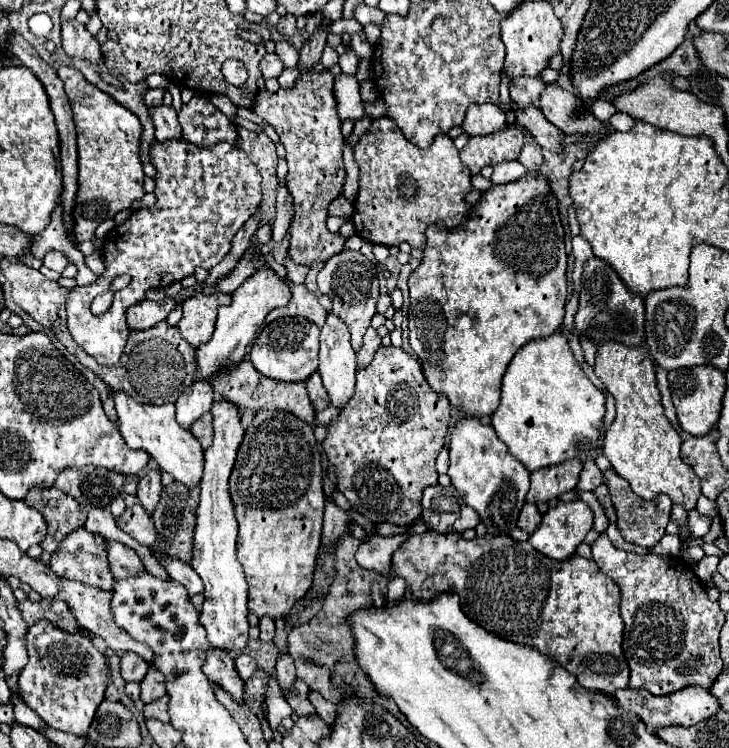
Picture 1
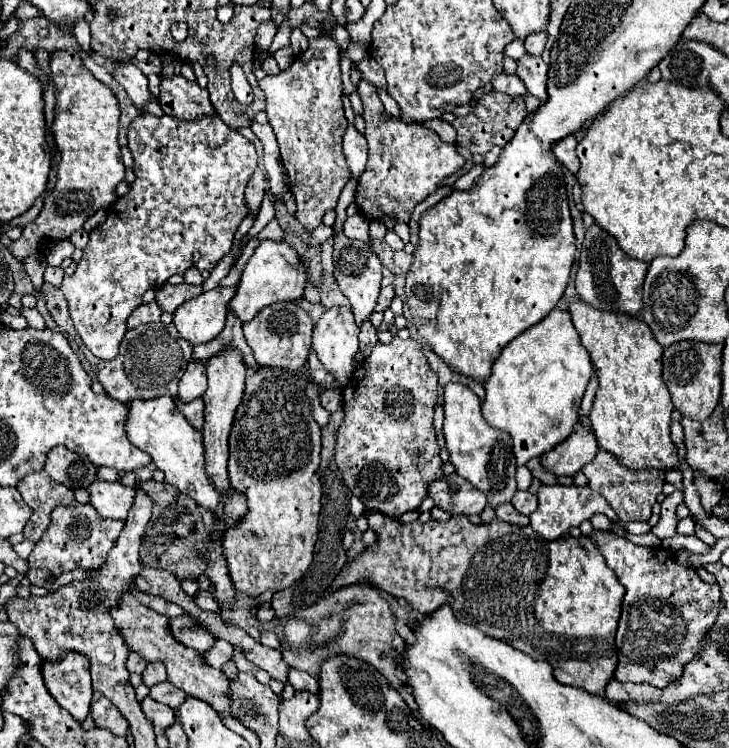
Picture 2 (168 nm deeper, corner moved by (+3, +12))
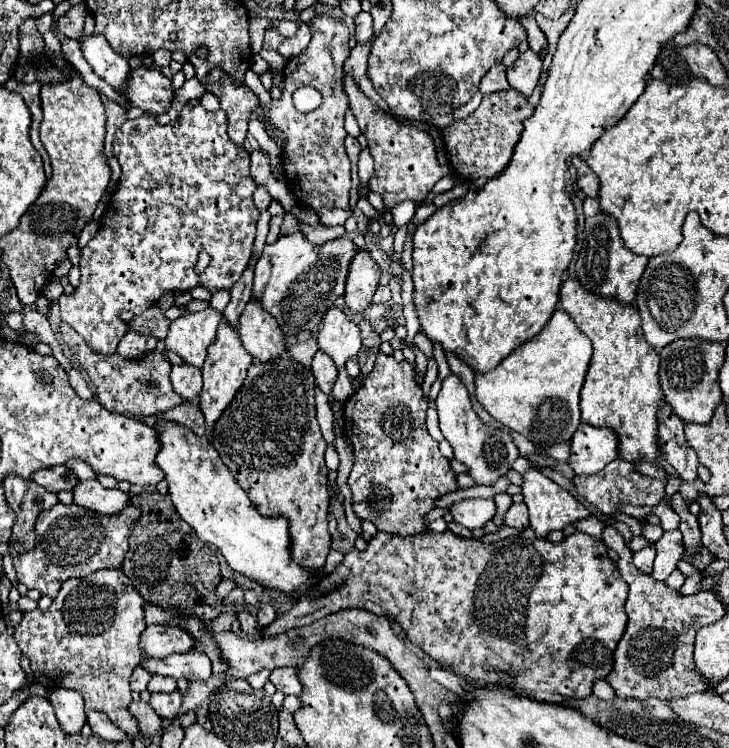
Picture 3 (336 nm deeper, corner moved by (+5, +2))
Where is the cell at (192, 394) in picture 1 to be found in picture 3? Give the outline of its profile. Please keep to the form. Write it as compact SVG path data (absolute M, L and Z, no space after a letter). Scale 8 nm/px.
M181 364L181 366L171 366L171 384L173 390L183 396L185 400L197 400L199 392L201 392L201 370L189 364Z

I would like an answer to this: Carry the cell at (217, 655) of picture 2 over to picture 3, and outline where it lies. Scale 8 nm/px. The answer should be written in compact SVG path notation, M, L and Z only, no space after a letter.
M189 650L185 654L171 654L165 658L145 658L141 666L149 674L179 678L199 678L207 680L211 676L211 660L205 652Z

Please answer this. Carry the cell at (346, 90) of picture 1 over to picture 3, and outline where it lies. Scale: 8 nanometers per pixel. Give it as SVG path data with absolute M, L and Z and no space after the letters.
M359 12L355 18L355 38L357 42L367 42L373 34L373 18L369 12Z

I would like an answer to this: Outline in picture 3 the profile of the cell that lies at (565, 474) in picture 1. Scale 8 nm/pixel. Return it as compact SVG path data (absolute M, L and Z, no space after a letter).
M581 422L571 438L569 466L575 474L595 474L615 458L619 458L617 434L609 428L595 428Z

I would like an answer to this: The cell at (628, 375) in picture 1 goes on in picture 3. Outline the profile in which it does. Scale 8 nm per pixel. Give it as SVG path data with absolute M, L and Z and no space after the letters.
M567 276L559 290L561 308L575 320L581 332L585 332L593 344L593 356L591 364L585 376L585 384L581 388L581 418L583 422L603 428L609 426L619 436L619 452L621 458L627 462L653 462L661 458L659 446L657 446L657 404L663 398L661 386L659 386L659 356L657 350L647 344L643 328L641 328L641 316L639 310L633 304L621 304L613 298L601 298L593 292L589 292L581 282L577 282L573 276Z

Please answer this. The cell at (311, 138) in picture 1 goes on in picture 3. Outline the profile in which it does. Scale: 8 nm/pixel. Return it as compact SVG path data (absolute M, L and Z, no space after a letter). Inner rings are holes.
M321 14L309 22L311 42L295 58L289 58L283 76L285 88L281 100L271 100L271 122L283 130L285 148L285 182L293 190L299 204L309 206L319 212L323 206L337 206L349 210L349 190L351 190L351 164L345 154L343 140L347 136L343 118L349 110L347 94L343 90L343 64L349 58L349 30L343 20ZM301 86L313 86L321 92L323 102L317 110L301 114L291 104L291 94Z

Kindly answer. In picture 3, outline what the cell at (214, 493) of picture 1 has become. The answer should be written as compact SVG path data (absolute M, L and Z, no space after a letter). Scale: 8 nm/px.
M221 322L221 326L217 328L217 340L215 344L209 346L209 356L201 368L203 388L199 394L199 408L205 416L207 428L213 428L213 424L217 422L217 414L221 414L225 406L231 402L231 398L237 394L239 386L247 376L247 368L251 366L251 362L253 362L253 356L243 348L237 330L231 328L229 322Z

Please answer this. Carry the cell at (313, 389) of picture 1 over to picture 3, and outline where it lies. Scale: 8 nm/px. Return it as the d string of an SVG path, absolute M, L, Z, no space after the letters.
M317 352L315 358L313 358L313 364L311 364L311 370L313 370L313 376L315 376L317 386L321 388L321 392L329 394L333 384L335 384L335 380L337 380L335 362L325 352Z

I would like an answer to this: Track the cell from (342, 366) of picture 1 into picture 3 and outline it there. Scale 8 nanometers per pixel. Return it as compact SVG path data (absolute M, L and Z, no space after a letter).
M331 306L323 318L323 330L317 336L319 346L333 358L337 368L345 366L351 356L357 356L361 348L359 326L343 314L337 306Z

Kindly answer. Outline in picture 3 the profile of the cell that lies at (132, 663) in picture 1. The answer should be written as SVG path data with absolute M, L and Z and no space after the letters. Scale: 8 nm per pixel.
M137 666L137 668L133 670L133 676L131 676L131 690L135 690L135 692L147 690L149 678L151 678L151 674L149 674L147 670L143 670L141 666Z

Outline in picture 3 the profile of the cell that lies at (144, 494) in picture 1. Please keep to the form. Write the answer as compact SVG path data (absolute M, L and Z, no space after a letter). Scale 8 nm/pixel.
M99 570L79 580L63 582L49 610L35 608L15 628L21 652L31 660L33 678L47 690L71 688L81 692L85 710L105 712L125 732L139 732L127 712L131 704L129 678L141 662L139 636L145 630L143 598L133 590L123 570Z

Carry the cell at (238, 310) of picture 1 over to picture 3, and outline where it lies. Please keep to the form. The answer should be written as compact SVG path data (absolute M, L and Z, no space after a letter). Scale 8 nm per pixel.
M303 232L279 236L277 242L265 244L253 282L253 298L277 318L285 338L297 336L301 330L315 330L325 312L343 296L345 280L357 248L349 236L341 236L323 244L307 242Z

